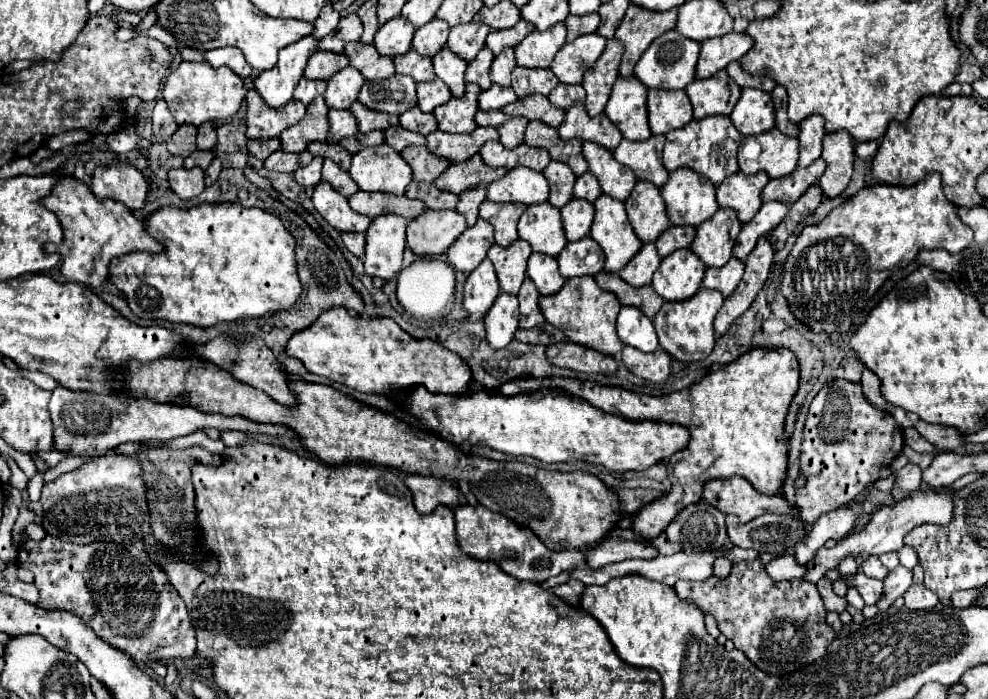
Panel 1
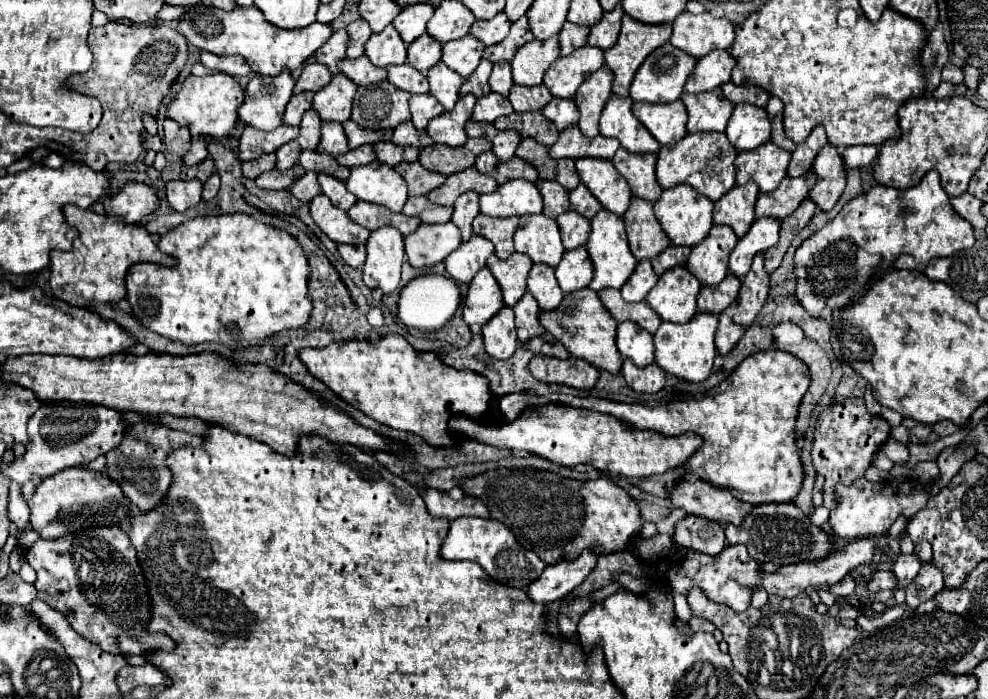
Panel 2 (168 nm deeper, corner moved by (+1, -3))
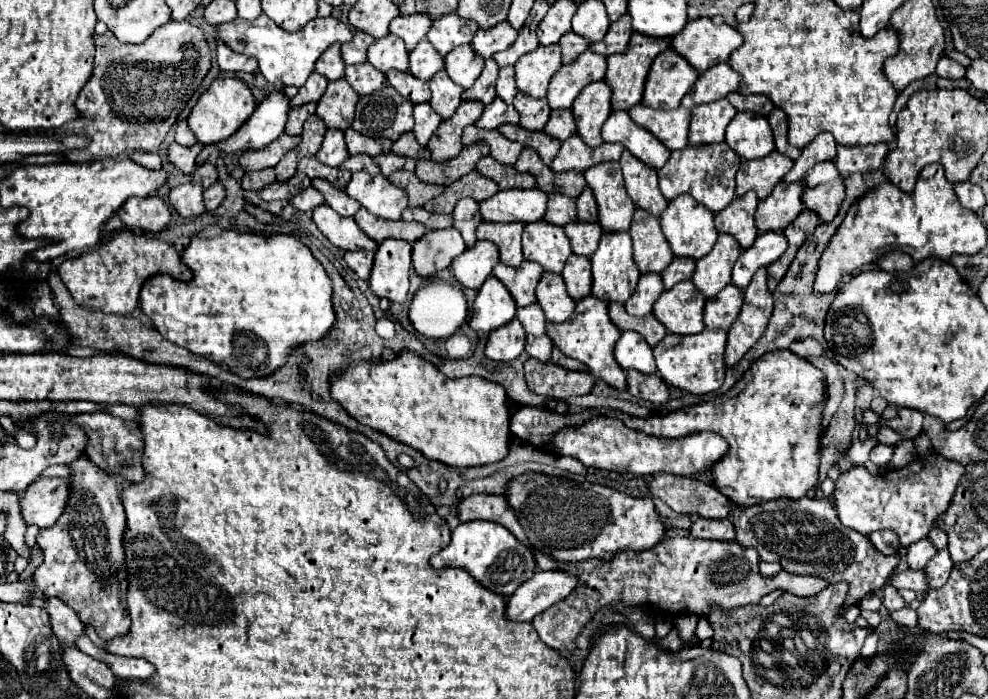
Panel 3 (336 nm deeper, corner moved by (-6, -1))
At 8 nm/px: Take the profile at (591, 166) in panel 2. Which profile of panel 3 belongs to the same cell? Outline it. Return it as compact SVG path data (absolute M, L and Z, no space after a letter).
M601 162L585 172L585 180L599 206L599 224L603 232L627 232L635 212L633 202L623 188L619 162Z

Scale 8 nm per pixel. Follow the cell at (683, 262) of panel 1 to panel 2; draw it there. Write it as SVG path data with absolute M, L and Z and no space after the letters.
M686 266L670 268L648 292L646 302L662 320L684 324L698 312L696 298L700 288L700 280L694 278Z

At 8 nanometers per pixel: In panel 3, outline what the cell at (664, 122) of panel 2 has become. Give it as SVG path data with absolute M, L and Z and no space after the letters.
M637 104L633 110L629 110L629 116L635 124L649 130L669 150L681 150L687 146L687 130L691 118L689 110L683 110L681 106L677 110L653 110Z

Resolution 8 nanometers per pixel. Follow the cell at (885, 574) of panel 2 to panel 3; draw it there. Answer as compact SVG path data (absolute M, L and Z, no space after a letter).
M905 570L891 576L891 584L897 590L913 590L917 594L925 594L929 590L929 580L923 570Z

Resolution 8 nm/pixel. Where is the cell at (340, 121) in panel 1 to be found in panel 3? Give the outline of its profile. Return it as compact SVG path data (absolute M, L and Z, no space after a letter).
M327 130L325 138L323 138L323 146L321 150L315 154L315 158L327 166L341 166L347 158L347 146L343 140L343 132L341 130Z

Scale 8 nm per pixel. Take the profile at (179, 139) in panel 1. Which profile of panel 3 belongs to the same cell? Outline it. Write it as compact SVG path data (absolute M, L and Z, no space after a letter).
M179 122L179 124L177 124L177 128L175 128L175 142L181 144L181 146L197 144L197 138L195 138L195 134L189 130L187 122Z

